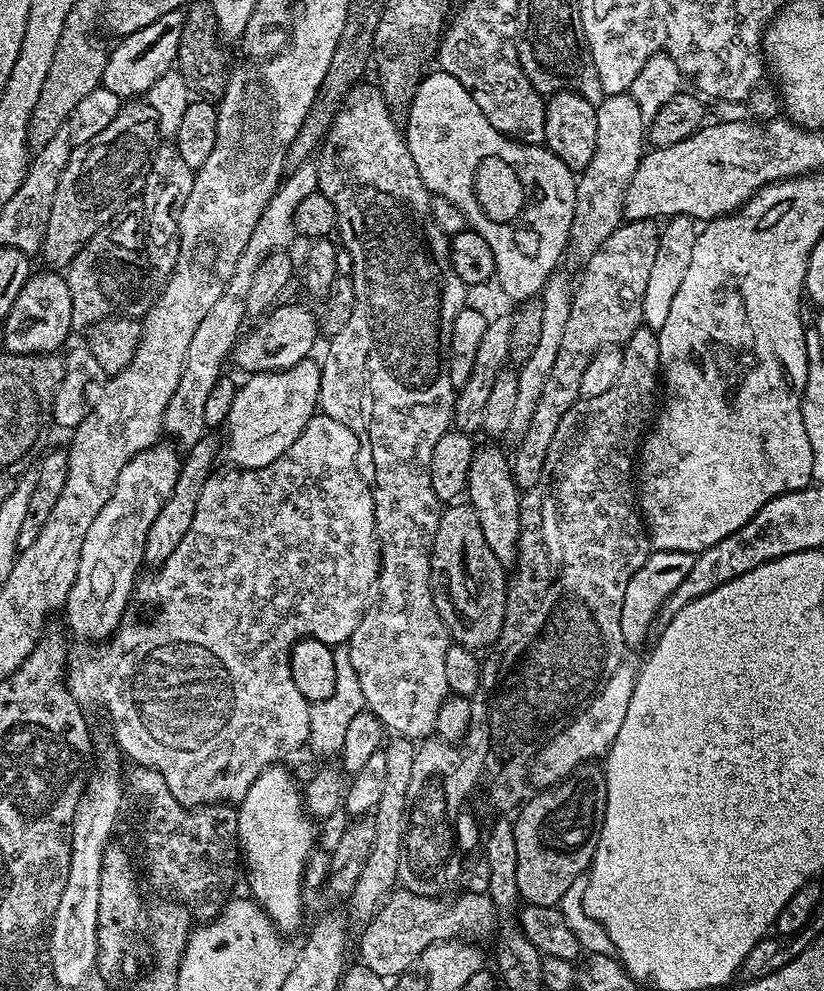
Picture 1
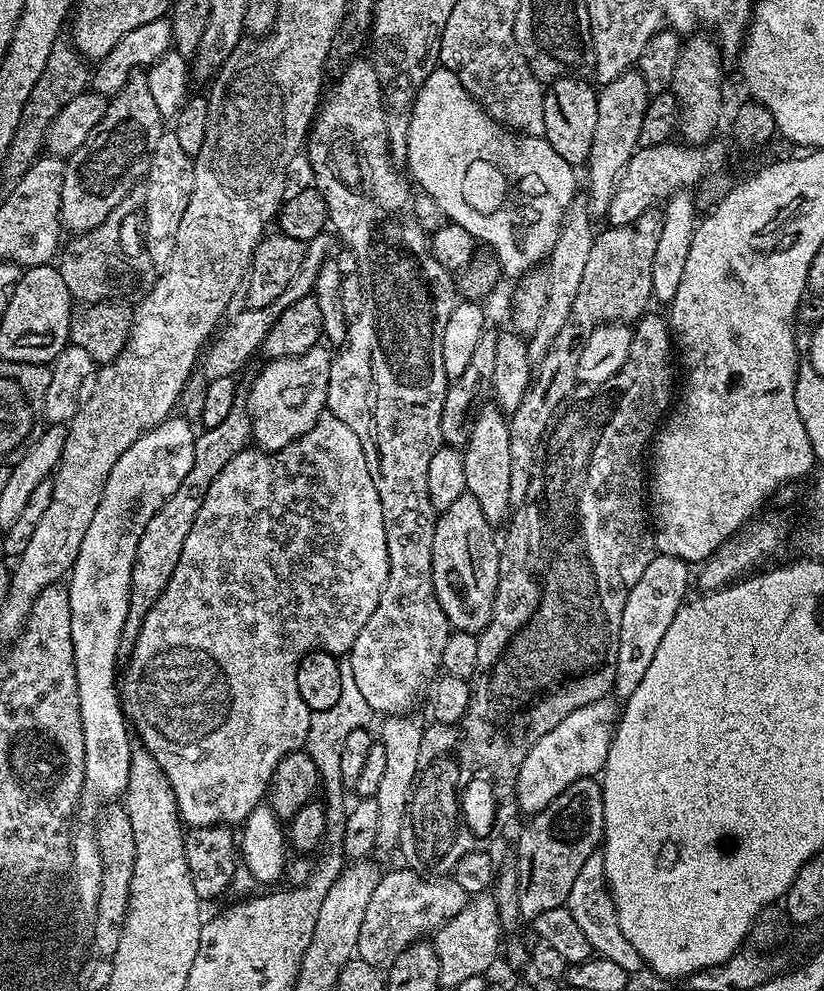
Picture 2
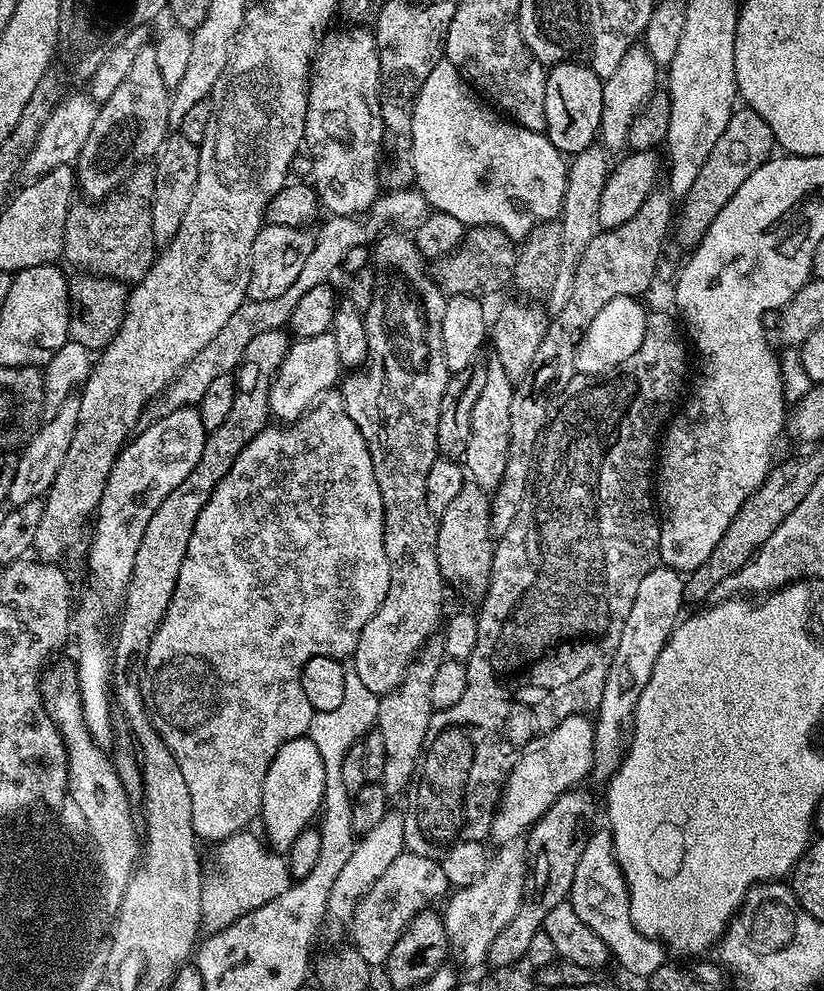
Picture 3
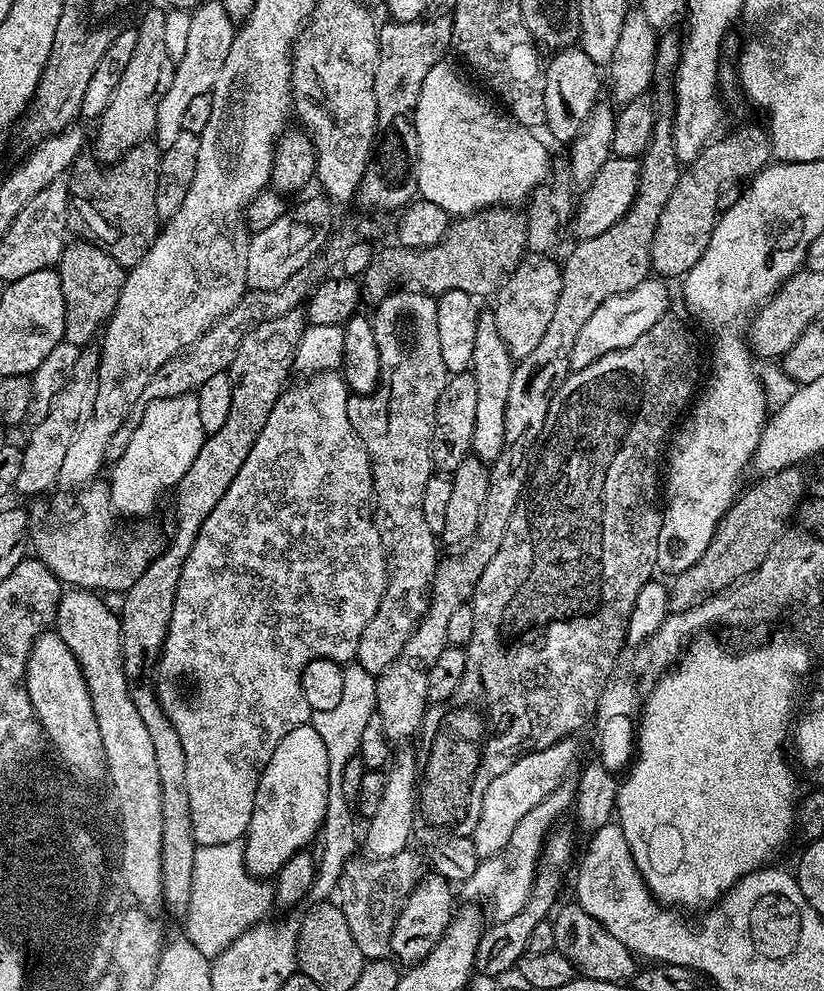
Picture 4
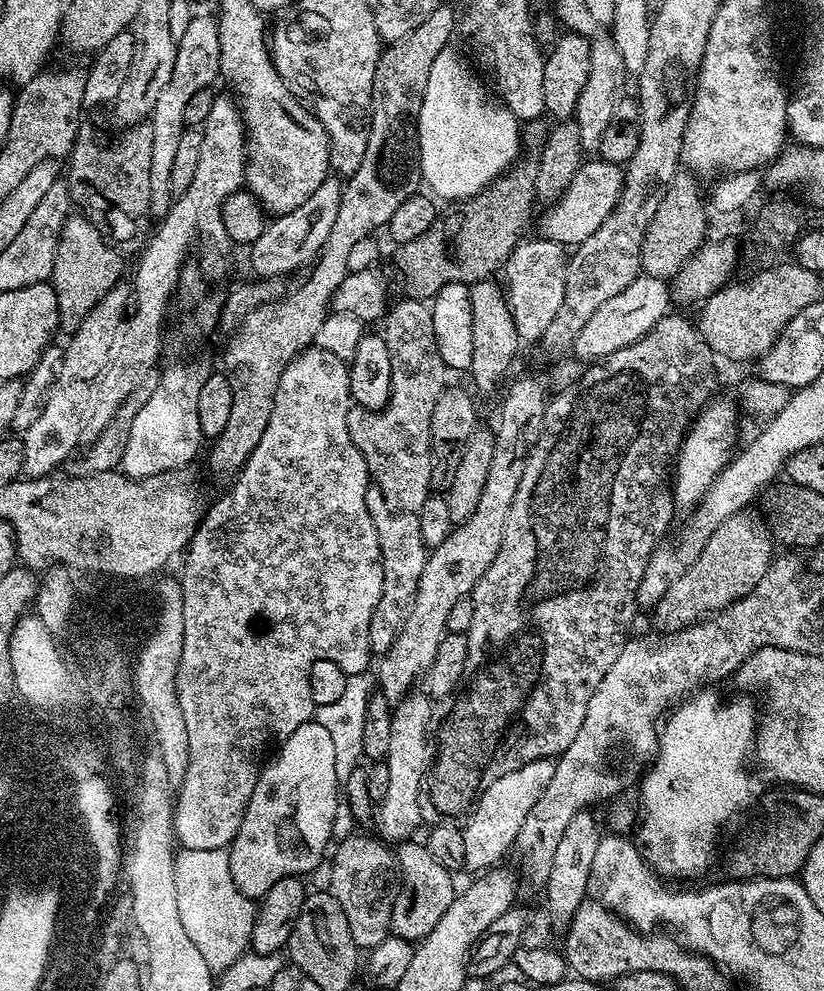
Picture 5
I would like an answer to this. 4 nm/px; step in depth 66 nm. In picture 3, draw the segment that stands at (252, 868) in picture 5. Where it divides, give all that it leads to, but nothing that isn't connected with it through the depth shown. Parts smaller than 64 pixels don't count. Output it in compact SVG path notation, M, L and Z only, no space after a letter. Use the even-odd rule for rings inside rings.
M307 735L286 742L278 754L274 754L274 762L270 762L270 770L266 770L266 782L262 782L258 817L259 823L264 823L263 835L273 849L287 850L294 838L317 819L324 802L325 786L326 770L322 766L322 757L318 754L318 746L314 746Z

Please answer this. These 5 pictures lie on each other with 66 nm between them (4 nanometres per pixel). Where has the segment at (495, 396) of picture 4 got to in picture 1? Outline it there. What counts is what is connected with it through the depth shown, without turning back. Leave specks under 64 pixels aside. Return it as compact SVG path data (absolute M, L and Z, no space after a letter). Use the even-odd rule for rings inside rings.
M484 448L475 453L470 462L467 503L471 504L474 514L478 514L478 522L482 526L482 534L494 550L494 558L508 566L516 559L516 549L520 546L520 498L521 489L516 487L512 477L512 465L509 457L504 457L496 448Z

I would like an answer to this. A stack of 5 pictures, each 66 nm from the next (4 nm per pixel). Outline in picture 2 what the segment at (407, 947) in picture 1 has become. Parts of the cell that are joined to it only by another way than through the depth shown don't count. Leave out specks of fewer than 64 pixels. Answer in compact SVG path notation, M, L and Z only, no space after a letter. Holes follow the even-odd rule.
M405 866L398 867L397 872L385 871L381 875L378 886L366 906L366 915L362 918L362 930L358 930L358 946L356 956L370 962L370 966L381 970L393 964L400 954L416 940L431 937L437 930L443 928L444 923L454 914L458 914L468 905L470 893L462 890L458 882L448 874L436 874L429 878L420 875Z

